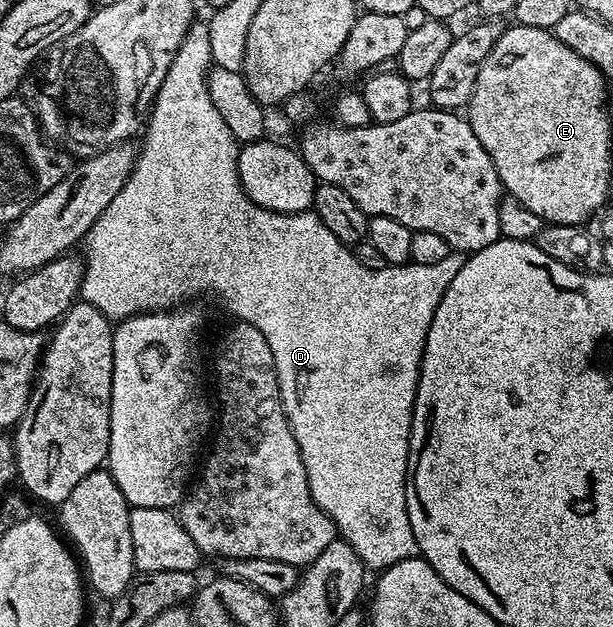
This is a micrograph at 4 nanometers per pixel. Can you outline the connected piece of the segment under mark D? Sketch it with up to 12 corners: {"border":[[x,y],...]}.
{"border":[[183,38],[85,236],[110,322],[255,326],[311,496],[366,569],[418,555],[427,330],[466,253],[371,270],[240,184]]}

